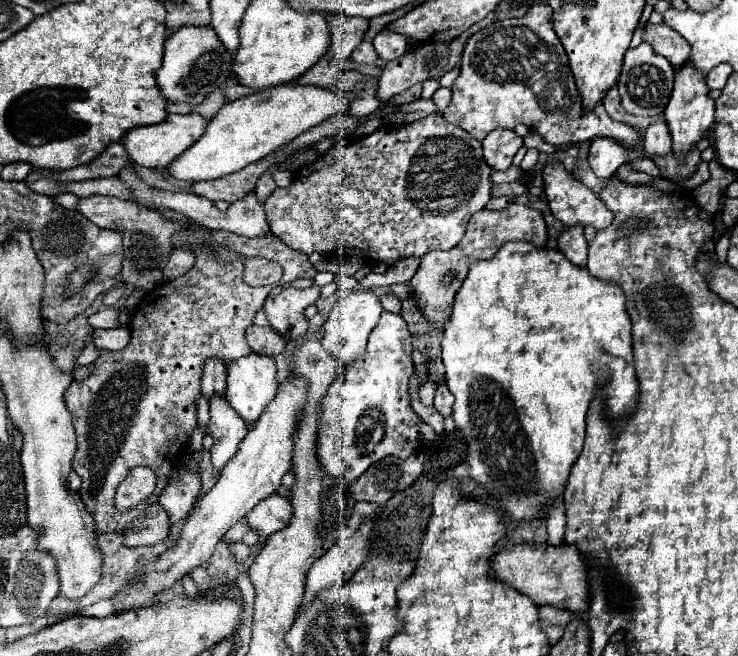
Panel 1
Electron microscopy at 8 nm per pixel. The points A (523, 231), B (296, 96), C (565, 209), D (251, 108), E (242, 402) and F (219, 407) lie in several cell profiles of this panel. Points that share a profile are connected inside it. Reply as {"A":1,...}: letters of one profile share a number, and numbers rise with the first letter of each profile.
{"A":1,"B":2,"C":3,"D":2,"E":4,"F":5}

